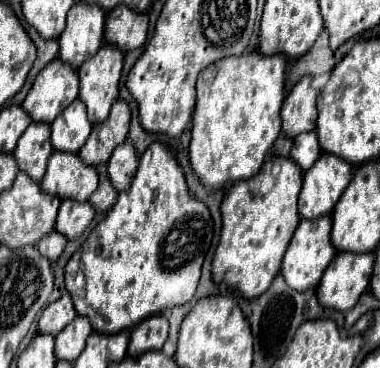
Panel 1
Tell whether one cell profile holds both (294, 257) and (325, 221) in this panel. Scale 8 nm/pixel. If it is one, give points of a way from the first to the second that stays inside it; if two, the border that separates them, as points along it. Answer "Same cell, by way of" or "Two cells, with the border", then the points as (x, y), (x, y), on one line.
Same cell, by way of (304, 239), (314, 236)

